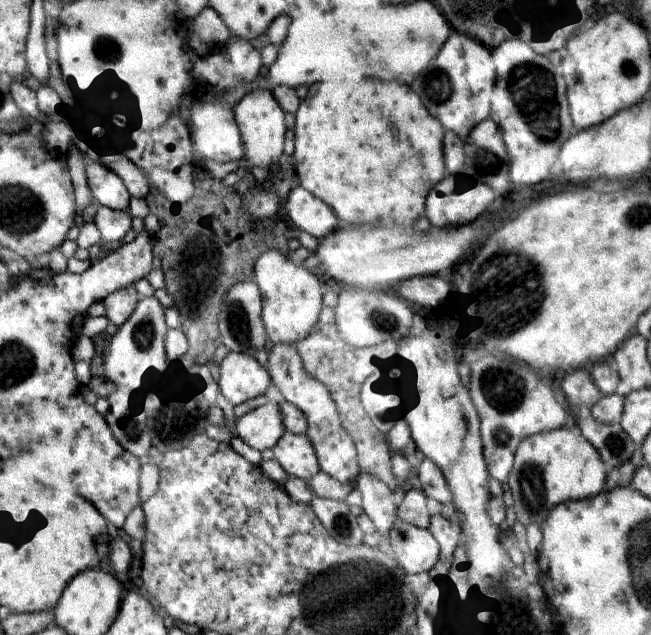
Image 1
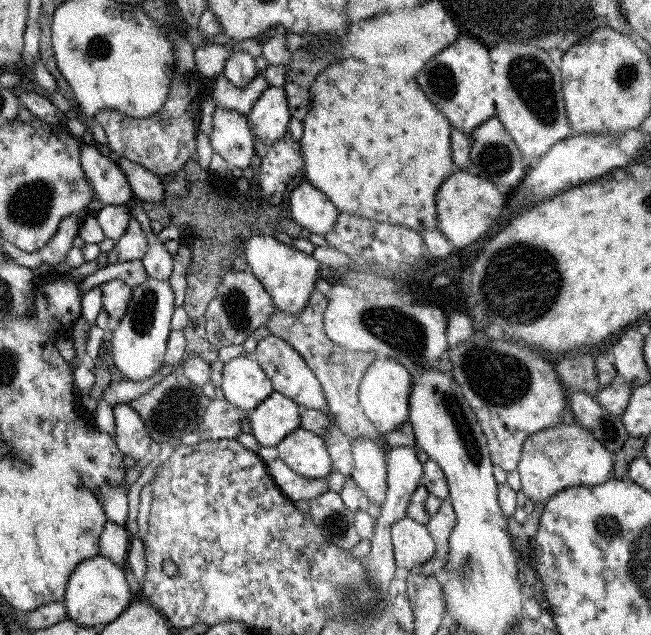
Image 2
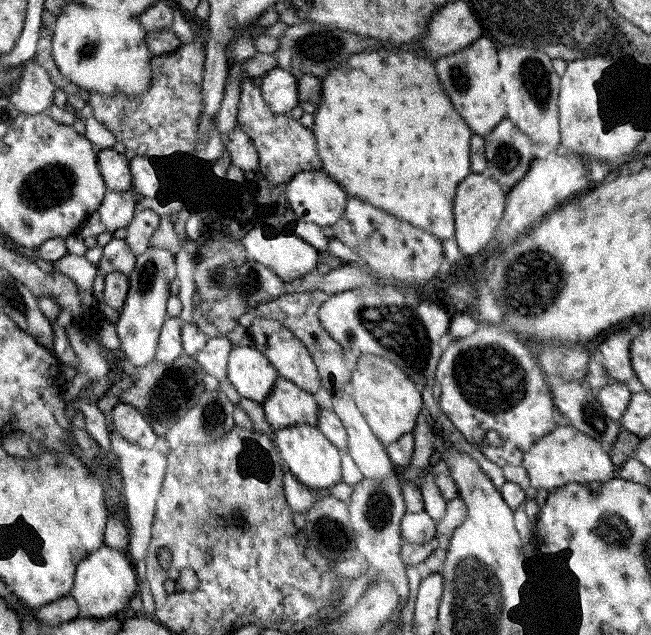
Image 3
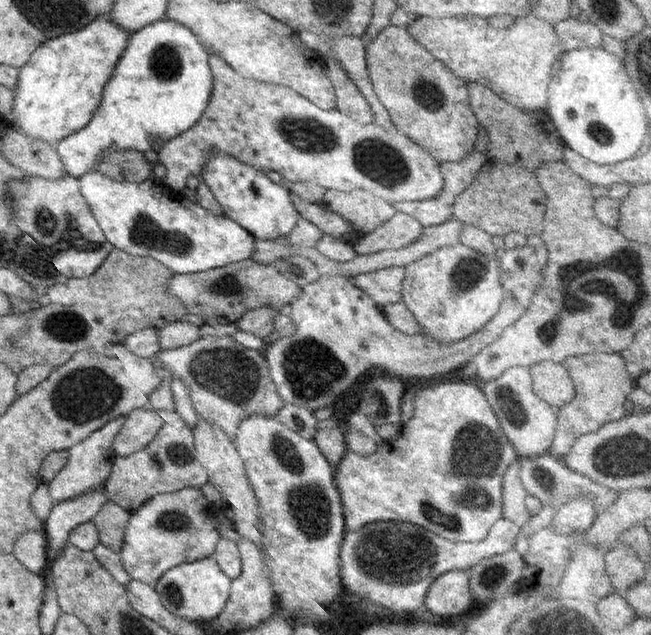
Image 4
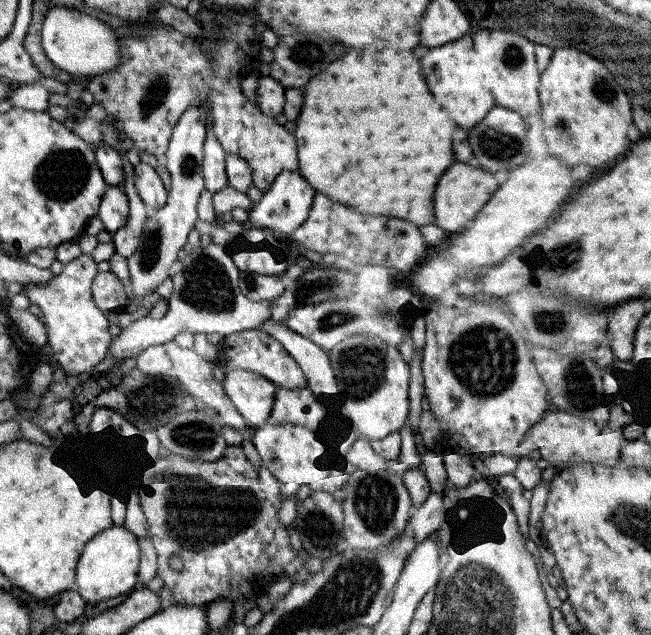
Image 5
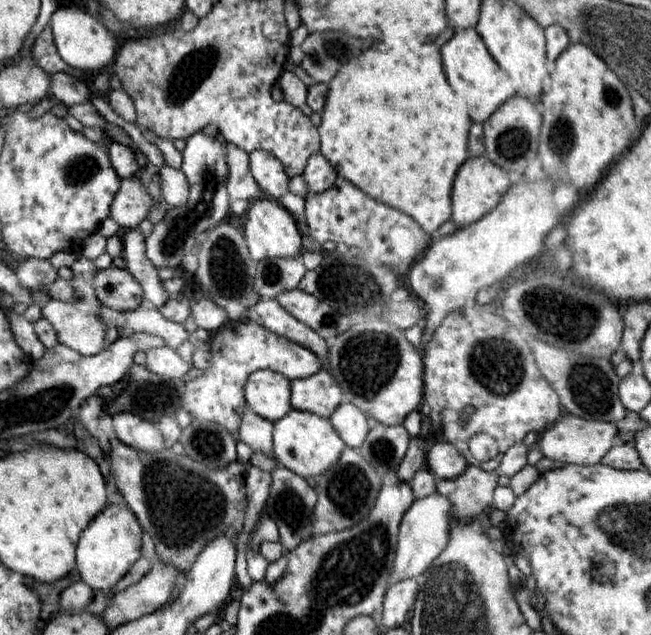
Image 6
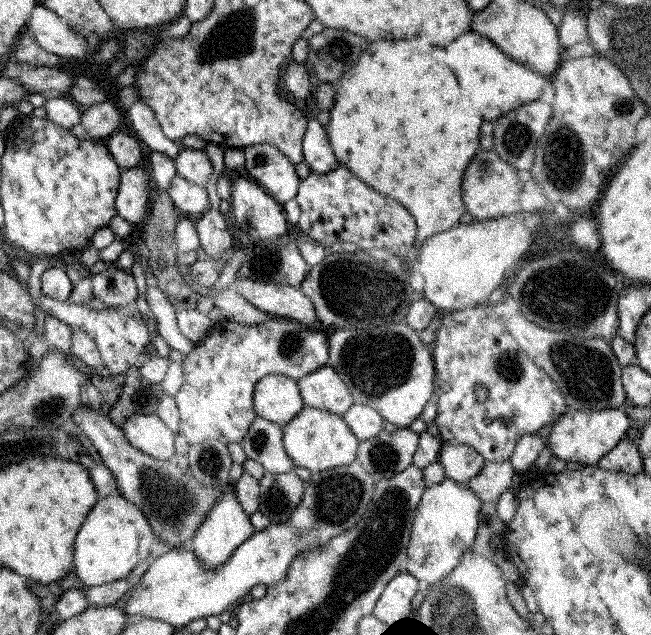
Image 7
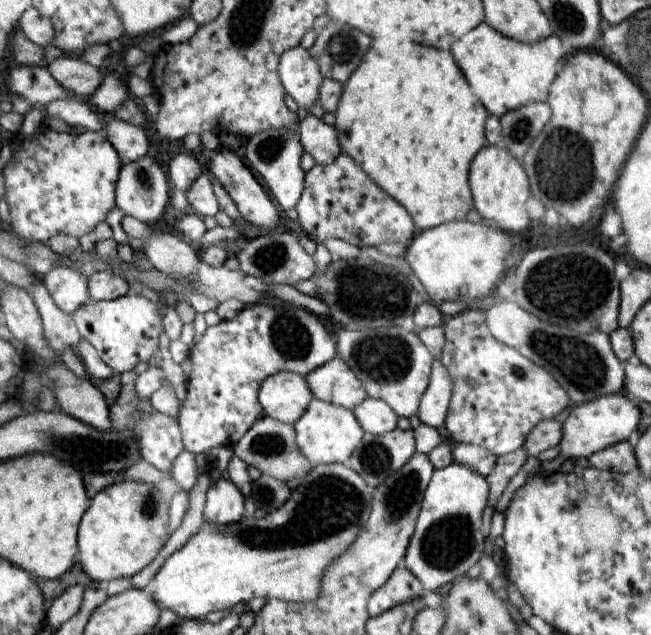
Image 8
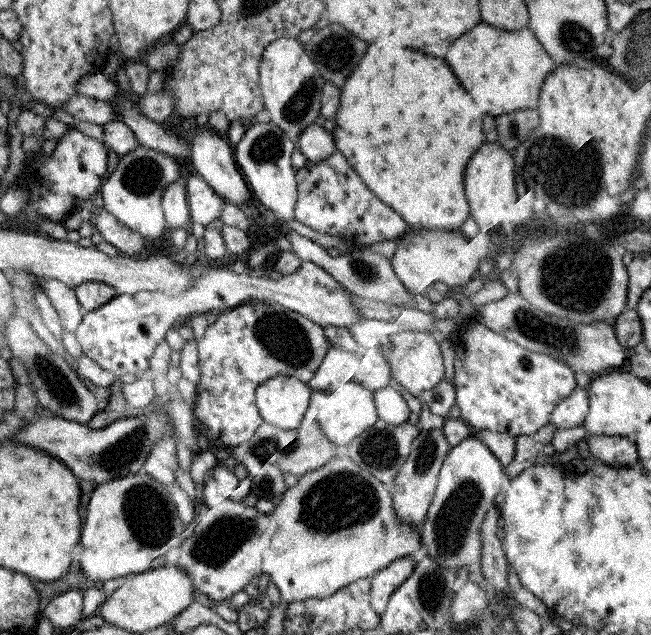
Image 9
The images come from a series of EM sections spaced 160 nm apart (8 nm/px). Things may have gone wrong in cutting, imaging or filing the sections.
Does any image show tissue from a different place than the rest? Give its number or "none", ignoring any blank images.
4

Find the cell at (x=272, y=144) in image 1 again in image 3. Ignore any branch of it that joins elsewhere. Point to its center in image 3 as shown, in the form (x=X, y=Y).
(x=280, y=92)

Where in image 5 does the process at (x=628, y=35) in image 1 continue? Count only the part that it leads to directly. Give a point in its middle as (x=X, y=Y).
(x=586, y=110)

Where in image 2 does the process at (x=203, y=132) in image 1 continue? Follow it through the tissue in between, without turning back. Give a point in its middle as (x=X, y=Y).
(x=231, y=136)

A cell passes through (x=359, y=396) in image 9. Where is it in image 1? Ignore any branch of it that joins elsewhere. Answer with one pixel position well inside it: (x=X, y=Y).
(x=297, y=454)

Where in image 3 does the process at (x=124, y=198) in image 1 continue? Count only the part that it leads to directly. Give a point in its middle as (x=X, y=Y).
(x=117, y=168)

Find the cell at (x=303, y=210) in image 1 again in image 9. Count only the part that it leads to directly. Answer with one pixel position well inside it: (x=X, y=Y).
(x=316, y=144)

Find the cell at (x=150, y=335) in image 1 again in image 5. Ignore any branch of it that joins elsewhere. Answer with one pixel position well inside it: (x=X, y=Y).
(x=166, y=231)

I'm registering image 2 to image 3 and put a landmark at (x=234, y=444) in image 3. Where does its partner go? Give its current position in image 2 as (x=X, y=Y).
(x=232, y=451)

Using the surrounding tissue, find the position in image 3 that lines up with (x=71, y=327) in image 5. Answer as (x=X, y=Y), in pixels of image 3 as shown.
(x=80, y=329)

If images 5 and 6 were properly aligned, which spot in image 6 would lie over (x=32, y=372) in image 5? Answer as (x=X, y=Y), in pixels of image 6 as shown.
(x=43, y=374)

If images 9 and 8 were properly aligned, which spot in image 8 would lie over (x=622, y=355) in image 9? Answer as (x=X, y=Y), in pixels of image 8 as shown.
(x=614, y=362)

